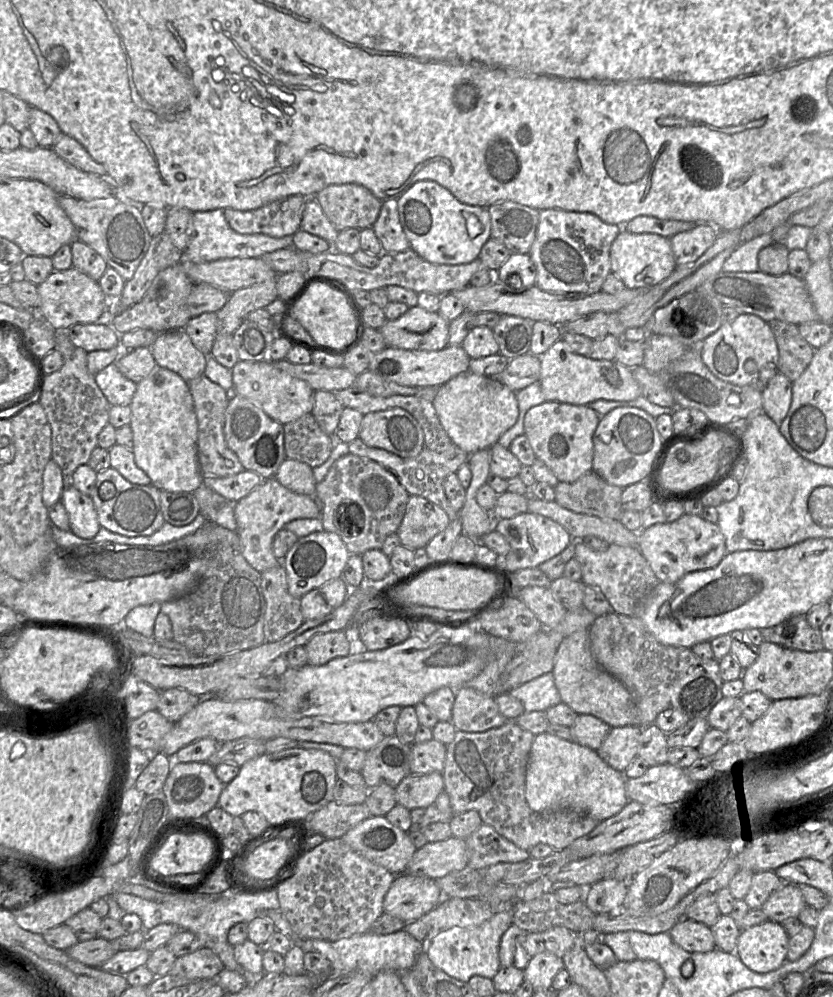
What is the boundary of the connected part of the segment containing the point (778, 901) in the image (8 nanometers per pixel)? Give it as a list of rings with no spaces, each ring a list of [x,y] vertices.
[[[784,883],[773,891],[761,910],[767,915],[768,920],[782,923],[790,917],[797,917],[806,906],[800,889],[791,883]]]

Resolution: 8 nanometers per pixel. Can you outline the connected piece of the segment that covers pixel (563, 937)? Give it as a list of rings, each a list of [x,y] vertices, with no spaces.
[[[555,926],[543,932],[527,932],[523,947],[530,957],[541,952],[551,952],[562,958],[575,943],[575,933],[563,926]]]

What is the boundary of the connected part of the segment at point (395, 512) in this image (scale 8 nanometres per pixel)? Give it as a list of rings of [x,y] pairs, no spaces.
[[[346,454],[330,467],[322,482],[317,483],[315,496],[320,508],[323,529],[340,536],[350,554],[362,555],[370,549],[381,549],[387,536],[396,533],[406,512],[410,495],[396,476],[367,457]]]

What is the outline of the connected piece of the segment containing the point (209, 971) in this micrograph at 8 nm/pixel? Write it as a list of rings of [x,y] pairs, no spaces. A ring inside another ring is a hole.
[[[208,947],[176,958],[168,974],[191,980],[212,980],[224,969],[216,953]]]

